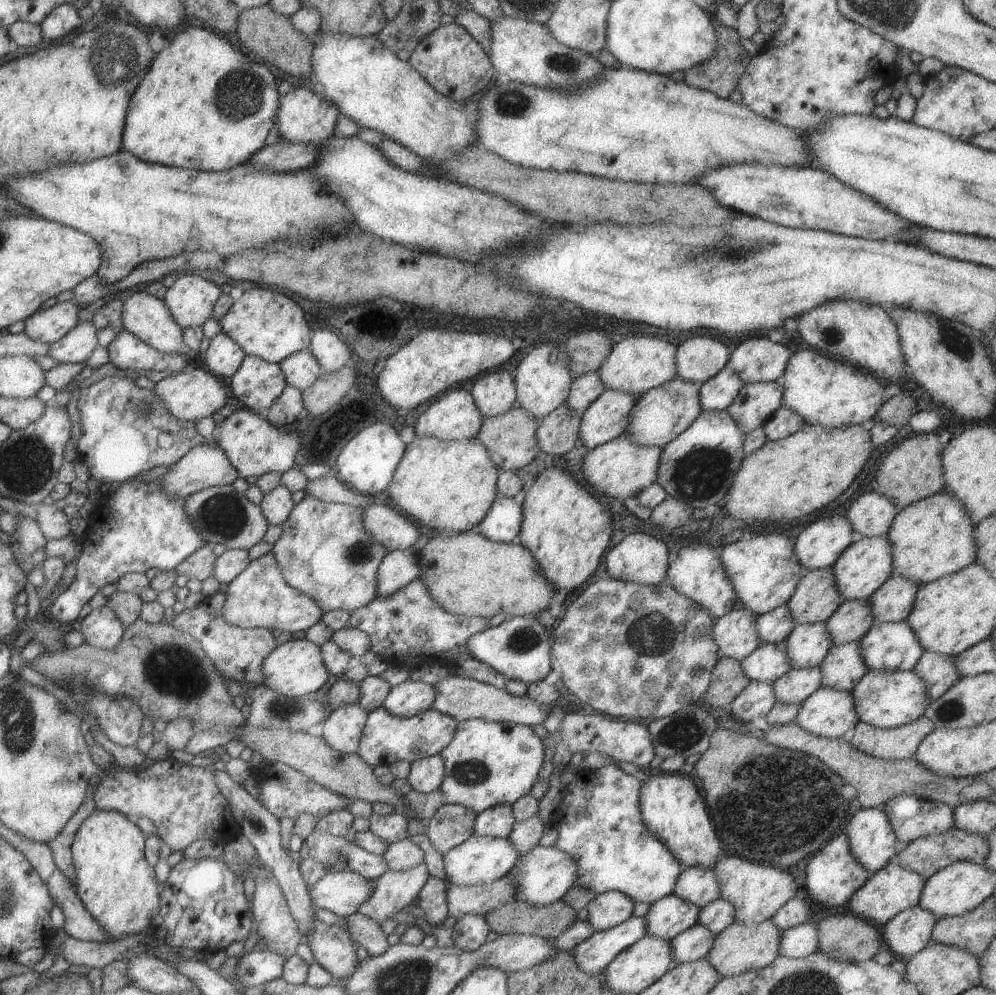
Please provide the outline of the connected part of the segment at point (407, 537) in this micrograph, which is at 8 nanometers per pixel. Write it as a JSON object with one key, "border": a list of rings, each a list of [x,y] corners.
{"border":[[[384,502],[364,507],[364,528],[390,551],[414,547],[419,540],[418,528]]]}

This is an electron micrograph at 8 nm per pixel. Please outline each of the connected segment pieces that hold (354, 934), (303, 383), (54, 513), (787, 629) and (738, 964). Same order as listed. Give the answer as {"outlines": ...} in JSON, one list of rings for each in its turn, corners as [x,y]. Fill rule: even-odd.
{"outlines":[[[[357,912],[341,918],[339,923],[345,923],[353,941],[358,941],[370,956],[380,956],[390,948],[381,925],[368,916]]],[[[308,349],[289,355],[279,363],[279,366],[284,372],[287,385],[291,385],[300,391],[311,388],[324,373]]],[[[47,499],[42,503],[38,503],[37,511],[38,514],[35,520],[47,541],[65,538],[71,534],[68,516],[58,509],[55,502],[51,503]]],[[[787,604],[762,614],[756,620],[756,630],[763,644],[772,642],[772,644],[783,642],[788,639],[796,626],[792,620],[792,612],[788,609]]],[[[771,919],[762,923],[751,924],[734,922],[726,930],[716,935],[714,946],[712,946],[712,950],[706,958],[722,977],[737,976],[746,972],[761,970],[779,957],[780,938],[782,938],[782,930]]]]}

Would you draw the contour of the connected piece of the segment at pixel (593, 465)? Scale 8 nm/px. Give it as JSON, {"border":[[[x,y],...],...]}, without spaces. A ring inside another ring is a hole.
{"border":[[[624,433],[590,450],[582,460],[582,470],[588,484],[594,486],[600,493],[604,492],[605,497],[624,500],[630,497],[637,498],[642,490],[656,482],[660,458],[662,458],[660,446],[638,446],[627,433]]]}

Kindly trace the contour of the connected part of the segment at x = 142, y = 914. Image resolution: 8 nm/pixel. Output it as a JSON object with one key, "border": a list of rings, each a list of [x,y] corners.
{"border":[[[96,808],[82,822],[71,845],[76,893],[92,918],[114,939],[147,931],[160,911],[161,887],[155,868],[146,860],[147,837],[140,825],[116,810]]]}

